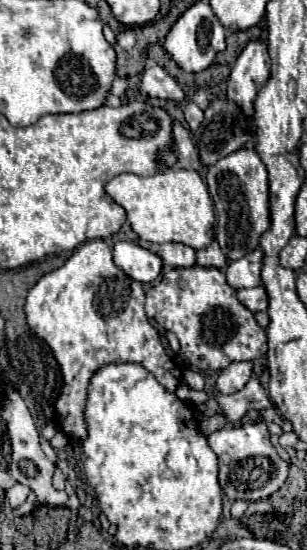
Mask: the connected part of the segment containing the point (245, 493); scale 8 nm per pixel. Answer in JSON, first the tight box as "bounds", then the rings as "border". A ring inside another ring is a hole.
{"bounds":[208,421,288,499],"border":[[[264,421],[246,423],[240,427],[224,427],[212,433],[208,437],[208,443],[220,459],[220,487],[230,499],[266,499],[276,493],[288,477],[288,461],[284,461],[270,443],[270,433]]]}

